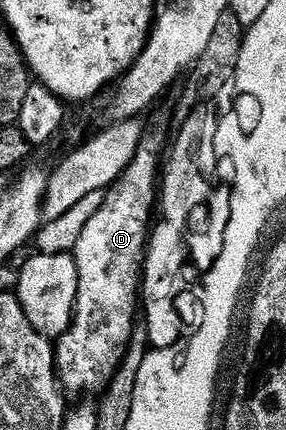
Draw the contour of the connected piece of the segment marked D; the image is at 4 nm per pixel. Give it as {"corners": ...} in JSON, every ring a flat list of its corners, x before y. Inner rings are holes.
{"corners":[[155,128,143,137,142,147,132,158,127,169,118,180,106,190,103,208,89,218,89,226,77,238,77,246,73,253,77,262,77,302,75,316,71,320,71,329,57,340,57,371,62,387,71,392,102,393,127,353,131,344,131,336,137,331,135,315,141,312,141,281,144,276,144,264,147,260,148,239,152,233,153,219,151,211,157,208,157,193,161,183,161,160,159,148,166,149,169,144,167,132,163,128]]}

